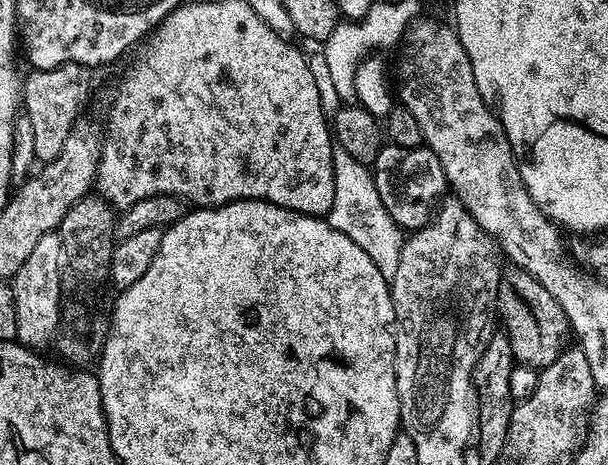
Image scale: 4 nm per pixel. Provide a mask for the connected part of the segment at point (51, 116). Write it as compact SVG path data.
M68 63L55 69L44 69L31 72L30 78L24 81L24 101L26 97L25 116L29 117L36 134L36 155L51 161L60 155L64 139L75 132L74 120L82 113L86 100L90 97L90 73L85 65Z

